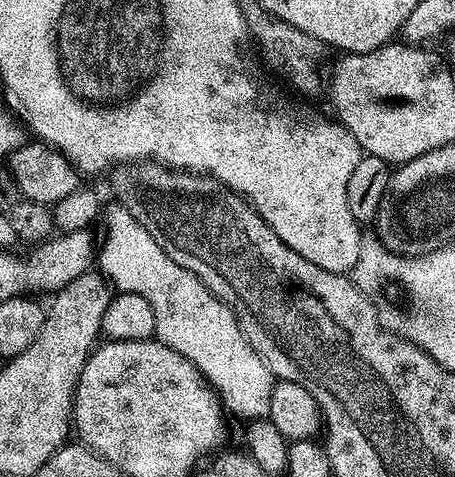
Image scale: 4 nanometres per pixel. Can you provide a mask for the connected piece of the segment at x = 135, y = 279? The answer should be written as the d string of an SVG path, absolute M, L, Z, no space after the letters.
M115 201L108 211L106 208L105 219L106 215L107 240L104 243L102 240L101 250L97 255L98 270L109 277L116 288L119 286L120 292L140 295L145 297L145 301L149 301L155 322L154 338L160 343L169 345L169 349L181 353L189 361L193 361L193 365L197 365L199 372L214 387L230 414L232 411L233 414L240 415L243 421L268 418L277 380L265 365L265 361L261 361L253 345L249 345L249 341L241 333L235 314L216 295L212 295L198 277L189 273L189 269L181 269L177 261L170 259L161 249L161 245L157 245L157 241L153 241L153 237L145 233L145 229L135 220L133 213L129 213L129 209L125 209Z

